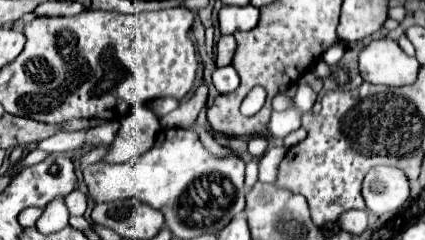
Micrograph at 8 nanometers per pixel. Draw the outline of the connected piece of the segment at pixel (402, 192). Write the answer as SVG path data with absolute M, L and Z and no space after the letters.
M375 166L367 172L361 194L371 212L385 214L409 198L409 180L399 168Z

